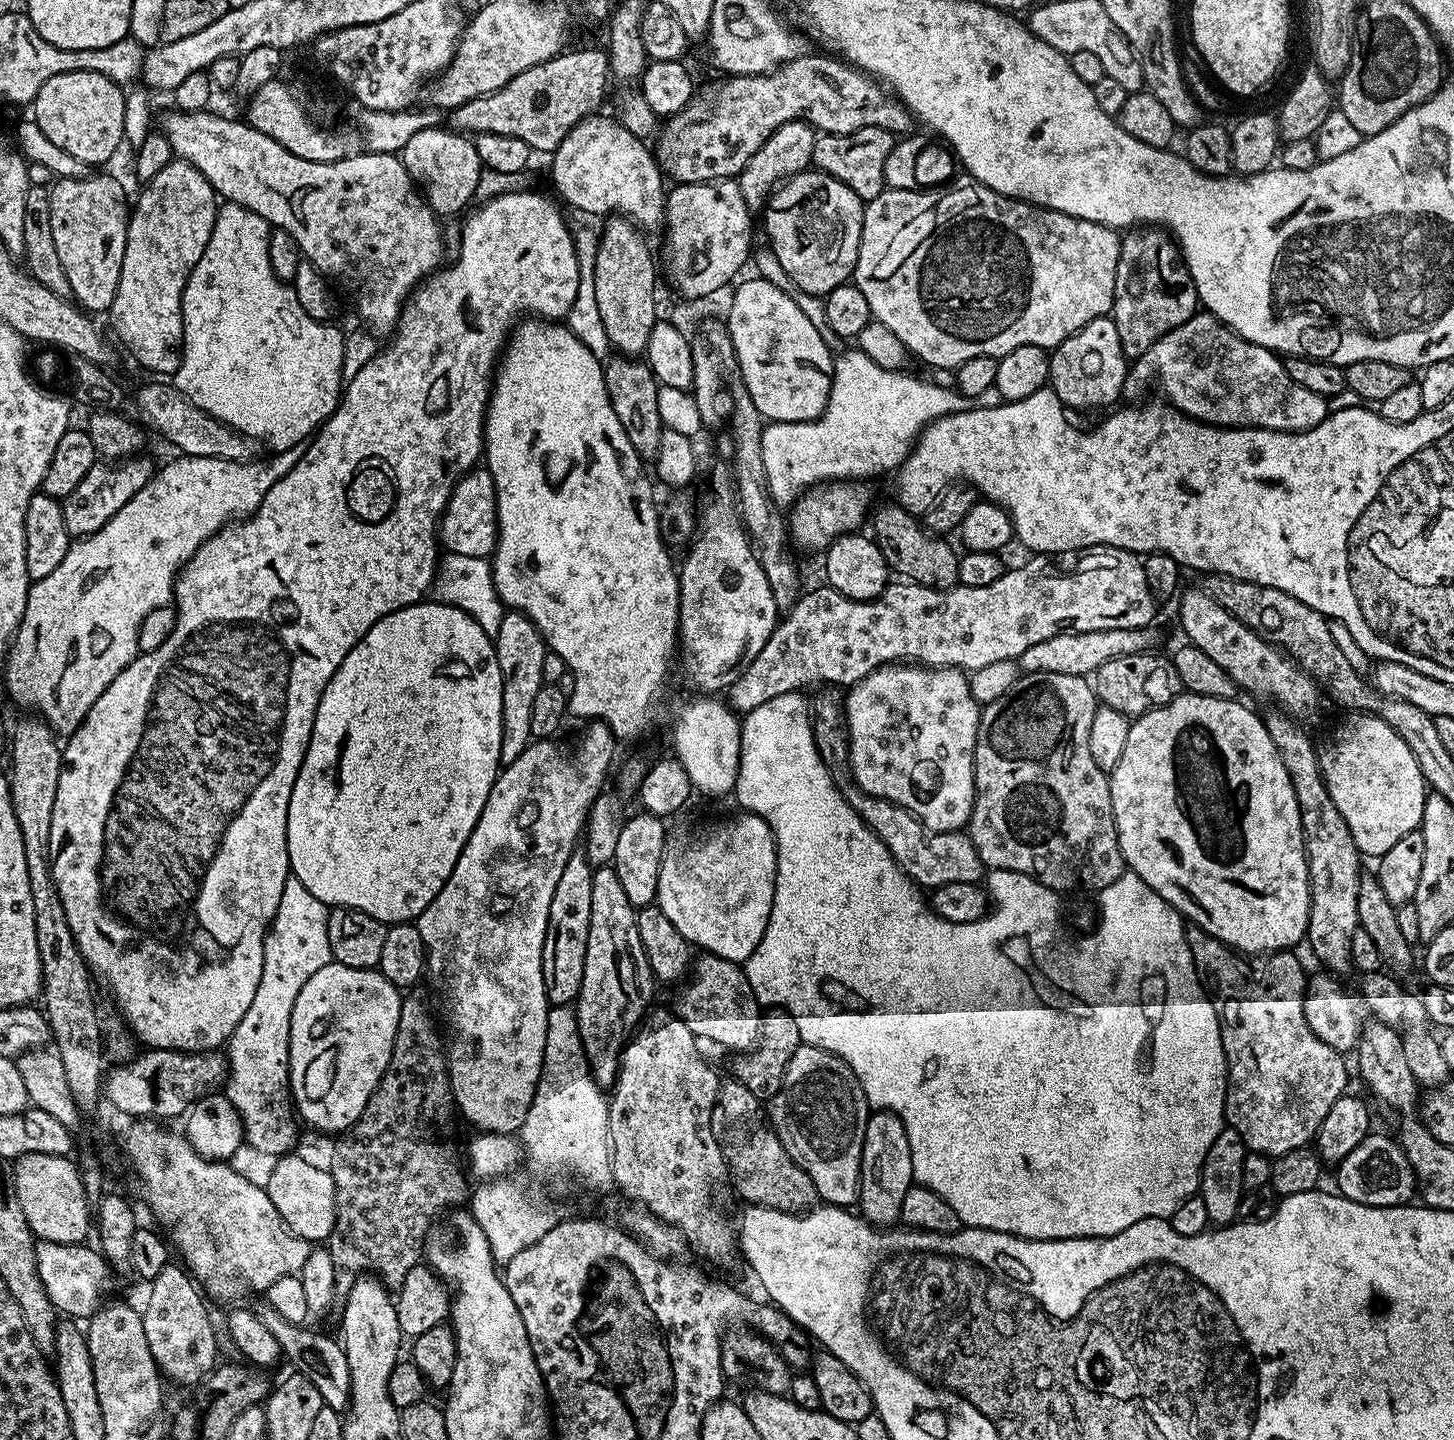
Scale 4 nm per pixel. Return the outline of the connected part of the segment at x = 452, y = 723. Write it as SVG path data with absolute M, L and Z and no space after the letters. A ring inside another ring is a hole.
M428 603L411 604L402 610L394 610L390 614L386 614L378 622L374 622L374 626L370 626L367 634L348 651L346 658L342 658L342 666L338 666L338 670L330 678L330 682L324 688L322 698L318 702L318 710L316 711L314 726L310 734L310 742L308 743L302 766L298 770L298 778L294 782L294 790L290 794L290 806L288 807L288 867L291 875L298 877L302 882L302 886L306 886L306 890L310 890L310 894L314 894L314 898L318 898L322 903L338 908L362 910L366 914L378 918L386 925L415 921L416 917L422 914L422 910L426 910L426 906L430 906L430 902L434 902L434 898L450 878L450 874L454 870L454 866L458 862L458 858L462 854L462 850L466 846L466 842L470 838L470 834L486 806L486 798L490 798L490 790L494 786L497 775L502 768L500 763L500 743L502 742L502 670L498 666L493 637L486 635L482 630L482 626L478 626L478 622L474 622L474 618L470 618L470 614L466 614L449 604Z

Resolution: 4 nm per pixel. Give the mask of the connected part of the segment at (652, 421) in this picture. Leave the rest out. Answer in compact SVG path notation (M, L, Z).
M618 356L605 365L604 381L606 382L607 396L610 398L618 422L622 425L622 430L626 433L626 438L630 439L630 444L634 446L635 452L641 456L642 460L653 461L657 456L664 427L661 415L658 414L660 384L652 369L647 363Z

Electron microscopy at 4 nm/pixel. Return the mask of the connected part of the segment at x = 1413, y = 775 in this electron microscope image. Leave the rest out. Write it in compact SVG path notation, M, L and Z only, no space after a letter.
M1348 712L1345 717L1341 724L1333 726L1324 745L1319 745L1320 769L1326 790L1330 798L1334 798L1334 806L1338 806L1338 814L1342 814L1342 818L1346 818L1346 826L1350 826L1356 848L1365 857L1379 858L1394 846L1394 842L1398 842L1398 838L1419 829L1426 785L1414 754L1410 754L1410 746L1402 742L1398 733L1381 716L1370 712Z

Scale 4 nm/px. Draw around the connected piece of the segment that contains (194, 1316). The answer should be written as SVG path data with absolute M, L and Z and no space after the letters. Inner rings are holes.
M169 1262L166 1270L150 1282L152 1289L142 1307L146 1342L150 1342L150 1354L154 1354L156 1367L167 1379L169 1376L180 1384L200 1384L217 1367L218 1337L197 1281L177 1264Z

